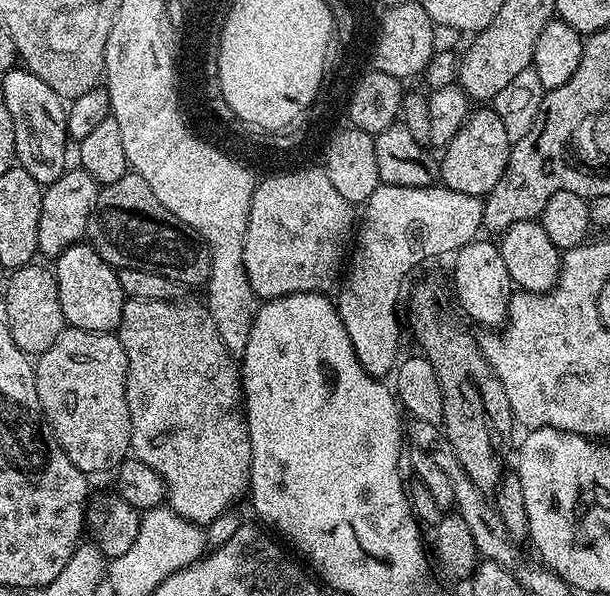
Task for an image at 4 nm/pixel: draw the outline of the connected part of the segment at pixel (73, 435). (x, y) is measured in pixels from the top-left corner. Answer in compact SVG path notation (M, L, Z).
M67 327L58 341L37 357L34 377L46 422L64 454L72 458L81 472L109 473L127 459L130 415L126 397L126 355L117 335Z

